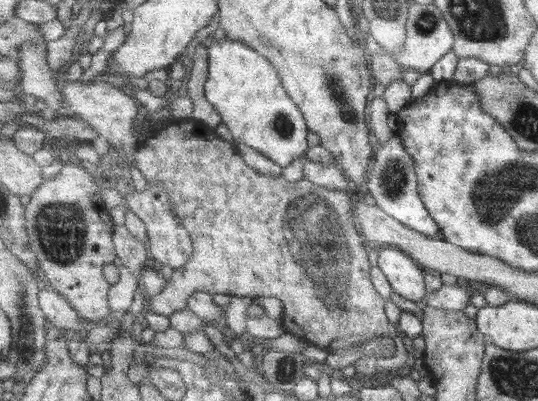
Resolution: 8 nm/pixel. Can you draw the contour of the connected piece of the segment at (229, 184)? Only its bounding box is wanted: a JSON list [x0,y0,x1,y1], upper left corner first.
[135,119,406,377]

